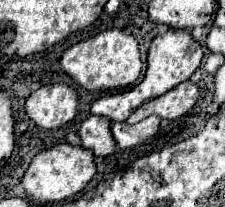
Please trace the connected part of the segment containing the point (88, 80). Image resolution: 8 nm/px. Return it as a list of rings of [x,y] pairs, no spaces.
[[[107,29],[101,31],[89,39],[83,39],[69,49],[63,51],[61,55],[61,65],[73,81],[89,91],[95,89],[119,89],[119,87],[129,87],[133,85],[139,75],[141,75],[141,55],[139,55],[139,45],[133,35],[123,33],[121,29]]]

